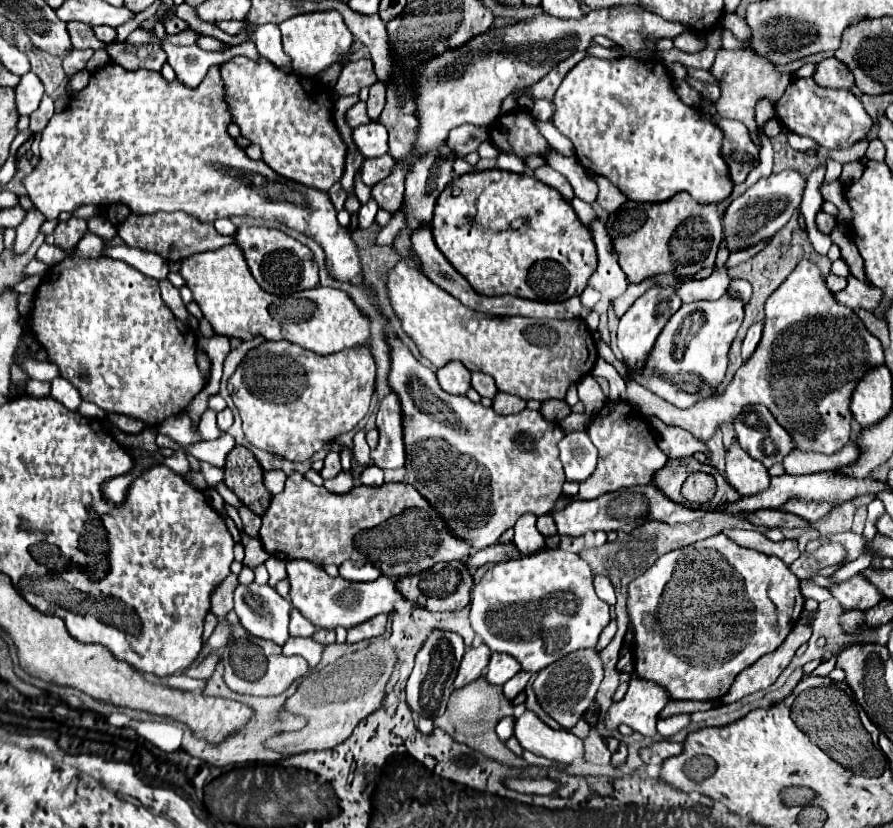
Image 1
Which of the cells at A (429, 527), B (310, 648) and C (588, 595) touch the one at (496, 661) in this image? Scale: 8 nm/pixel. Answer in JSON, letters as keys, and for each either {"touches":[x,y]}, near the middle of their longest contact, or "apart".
{"A":"apart","B":"apart","C":{"touches":[510,655]}}

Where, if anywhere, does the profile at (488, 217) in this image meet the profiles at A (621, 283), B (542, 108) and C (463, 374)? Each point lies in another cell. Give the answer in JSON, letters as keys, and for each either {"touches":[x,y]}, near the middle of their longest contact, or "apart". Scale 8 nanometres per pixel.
{"A":{"touches":[596,254]},"B":"apart","C":"apart"}

